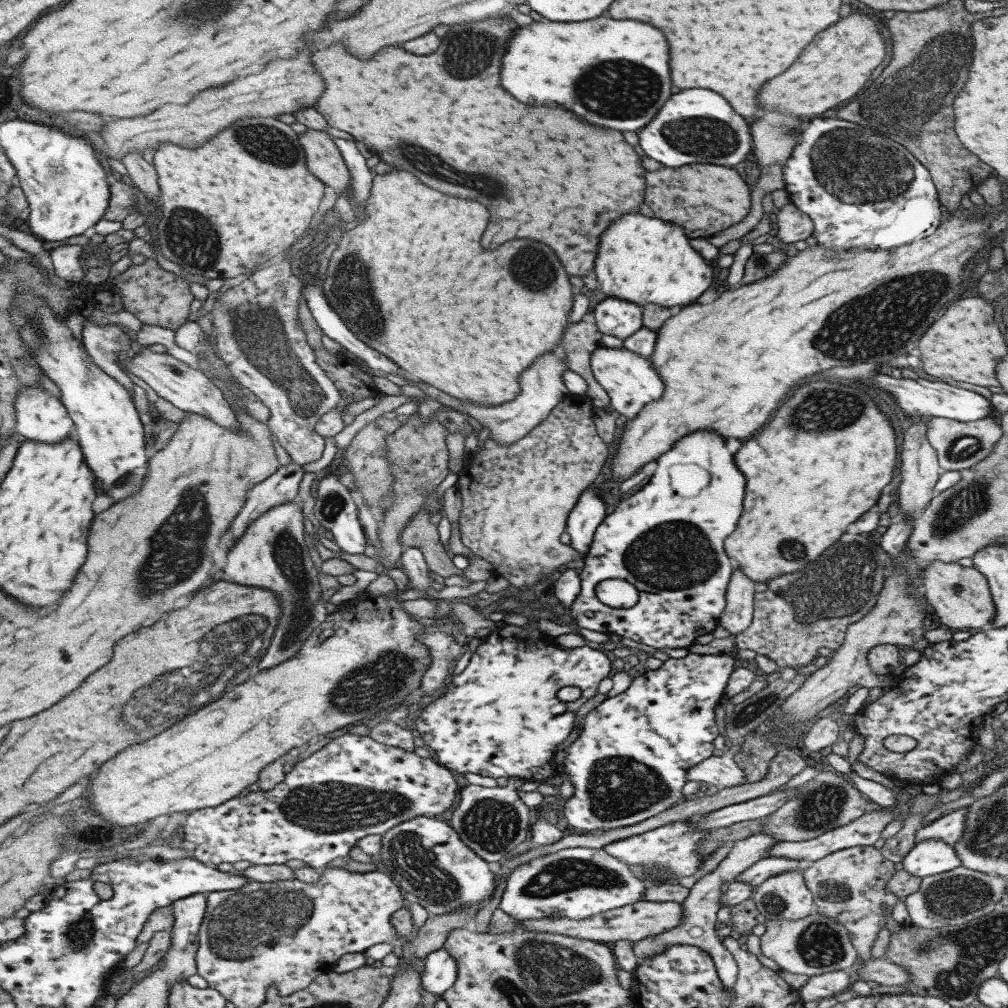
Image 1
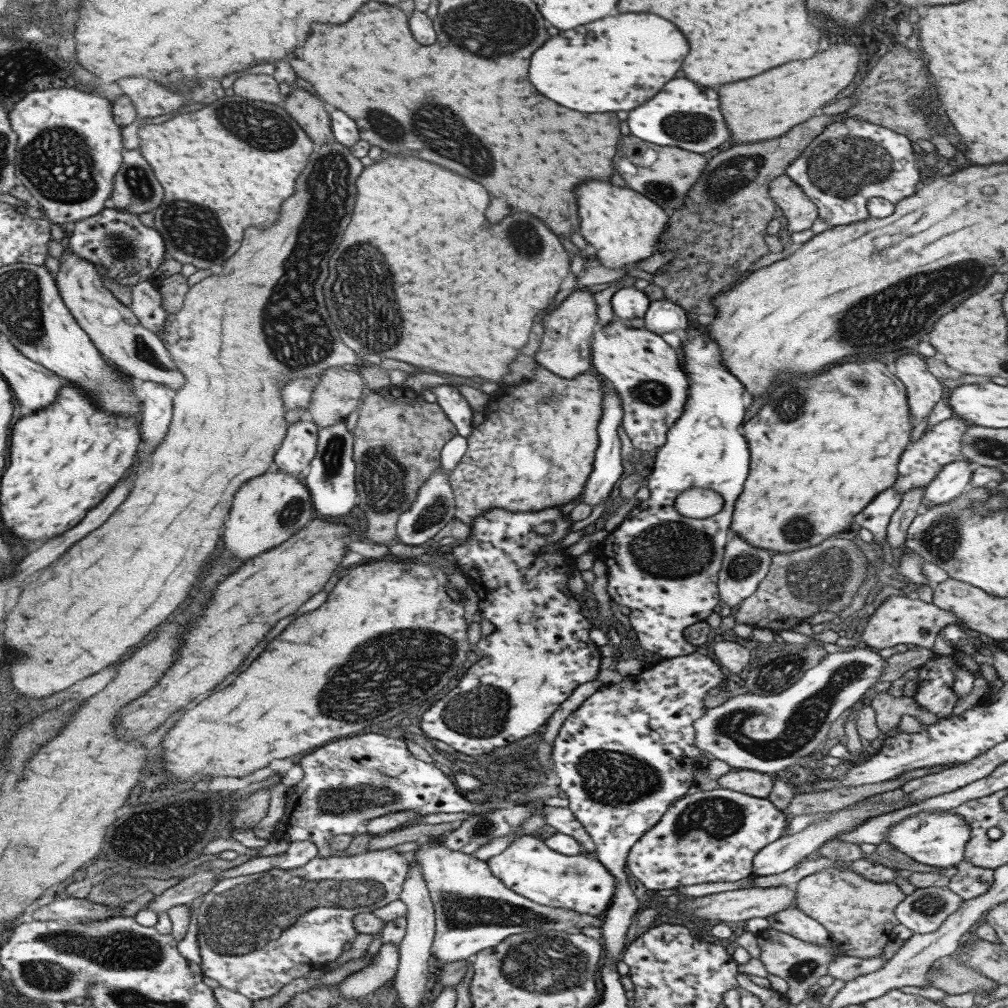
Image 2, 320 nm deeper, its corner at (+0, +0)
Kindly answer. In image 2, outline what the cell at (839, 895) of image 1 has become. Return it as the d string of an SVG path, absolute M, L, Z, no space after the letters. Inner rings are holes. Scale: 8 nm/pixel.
M833 860L832 866L818 870L798 880L793 886L794 905L803 914L817 921L828 932L832 943L840 955L857 958L871 958L882 953L887 940L896 938L891 930L898 924L894 908L906 897L893 882L871 882L855 874L845 866L845 862Z

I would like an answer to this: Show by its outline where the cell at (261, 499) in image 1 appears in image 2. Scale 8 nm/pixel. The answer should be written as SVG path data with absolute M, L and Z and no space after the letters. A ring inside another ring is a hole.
M307 417L286 427L287 432L273 455L272 468L288 475L307 470L316 453L316 424Z

